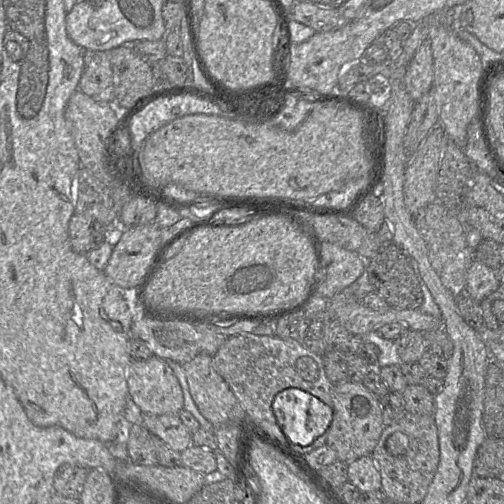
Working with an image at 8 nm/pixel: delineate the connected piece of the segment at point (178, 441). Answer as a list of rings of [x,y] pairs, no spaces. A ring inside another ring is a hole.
[[[144,414],[142,424],[171,449],[182,452],[192,445],[191,433],[179,415]]]

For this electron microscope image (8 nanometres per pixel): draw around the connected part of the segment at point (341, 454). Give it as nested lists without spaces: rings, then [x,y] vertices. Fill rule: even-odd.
[[[345,380],[332,384],[333,418],[328,428],[326,445],[335,451],[337,460],[349,464],[373,452],[384,428],[382,419],[381,397],[374,395],[363,383]]]

